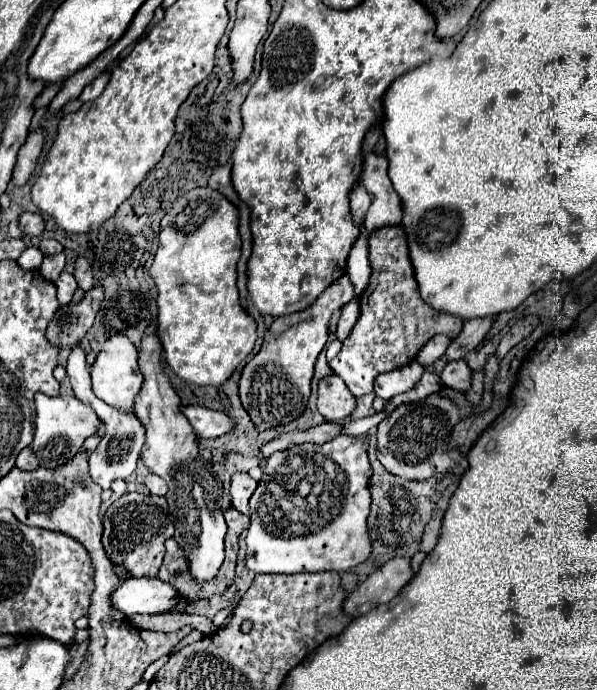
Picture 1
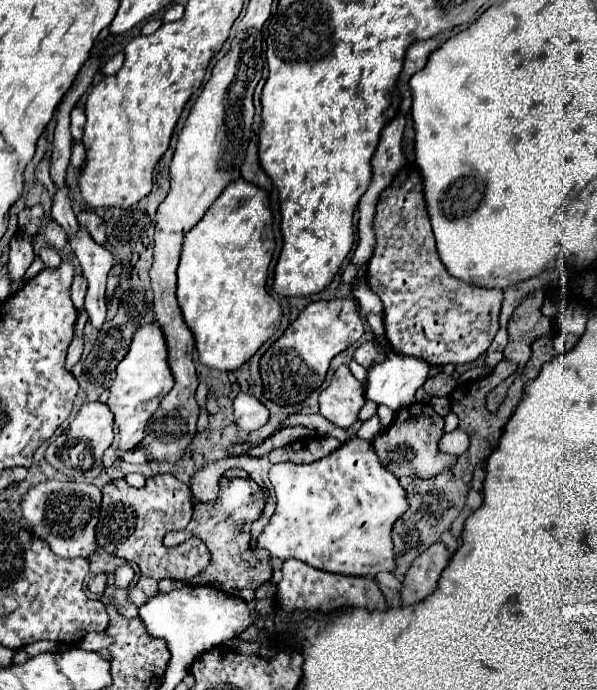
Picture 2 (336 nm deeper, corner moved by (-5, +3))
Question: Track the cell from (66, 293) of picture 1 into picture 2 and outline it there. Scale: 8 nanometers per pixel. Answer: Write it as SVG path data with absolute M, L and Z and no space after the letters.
M77 274L77 276L73 278L73 286L71 286L71 298L73 298L73 304L75 304L77 310L83 308L85 292L87 292L87 280L85 280L81 274Z

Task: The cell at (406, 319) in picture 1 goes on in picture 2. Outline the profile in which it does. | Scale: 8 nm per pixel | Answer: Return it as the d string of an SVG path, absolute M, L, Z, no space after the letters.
M407 164L399 172L399 176L395 176L391 186L387 186L379 196L373 228L377 244L367 266L367 284L383 302L383 322L393 352L423 358L433 366L465 364L479 358L489 348L495 332L499 330L499 308L503 292L467 286L457 278L451 278L451 274L447 274L435 250L435 238L423 200L421 174L413 164Z

